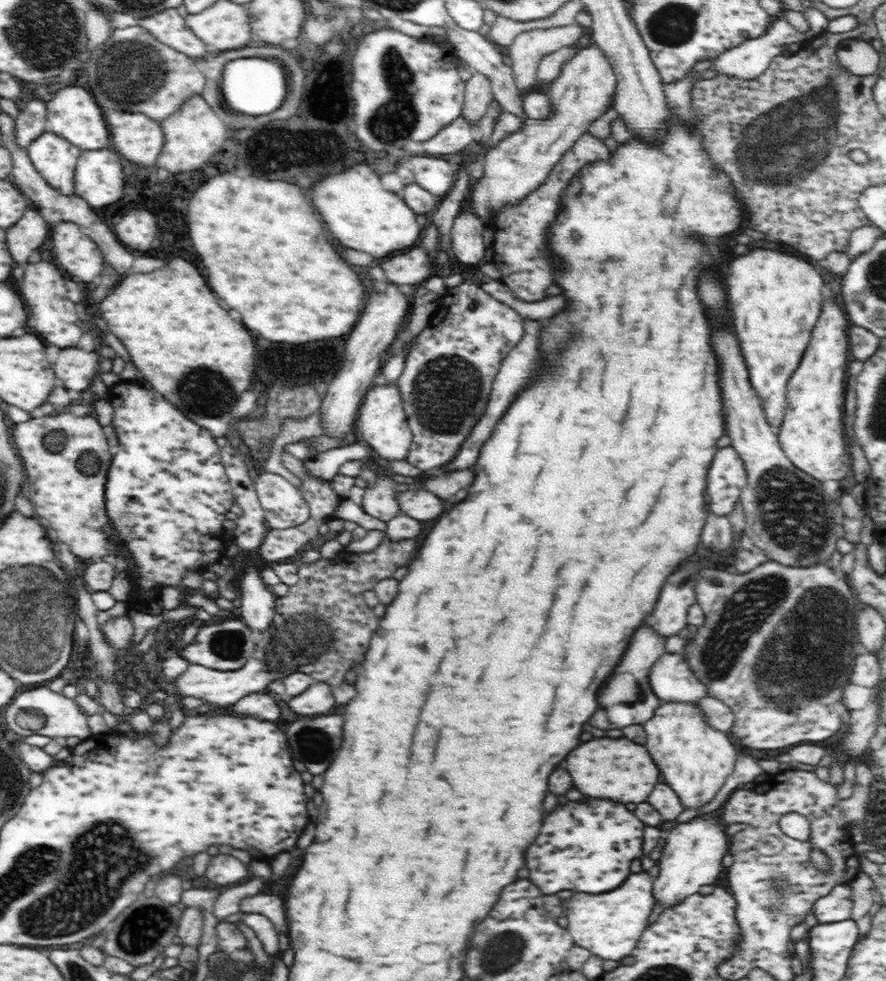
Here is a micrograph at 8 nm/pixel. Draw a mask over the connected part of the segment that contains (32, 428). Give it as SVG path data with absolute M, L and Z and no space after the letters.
M60 413L58 416L42 416L42 418L30 418L28 422L22 422L22 424L14 424L14 430L12 430L12 442L16 444L17 454L19 455L22 463L24 464L24 471L28 477L28 488L30 488L30 493L28 494L30 500L36 508L38 508L38 516L48 520L48 526L54 528L56 536L60 542L64 542L66 546L70 546L70 550L80 556L80 558L86 558L86 560L94 560L94 558L102 558L102 556L110 556L114 560L112 554L118 554L118 548L108 540L110 536L116 534L112 528L111 524L108 524L108 516L106 516L106 508L104 508L104 492L107 494L107 482L108 482L108 472L110 471L113 456L113 450L108 450L111 448L106 442L106 435L102 432L102 425L98 423L97 417L92 417L92 415L86 415L82 417L75 416L72 413Z

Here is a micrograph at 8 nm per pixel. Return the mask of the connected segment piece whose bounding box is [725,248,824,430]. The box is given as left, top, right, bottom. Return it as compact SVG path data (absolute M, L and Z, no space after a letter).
M764 248L732 260L725 280L732 324L751 384L758 392L768 424L777 430L787 410L788 381L804 356L812 328L820 316L824 280L808 262Z

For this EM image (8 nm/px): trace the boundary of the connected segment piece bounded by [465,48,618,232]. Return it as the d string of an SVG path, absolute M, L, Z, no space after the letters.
M584 48L584 51L578 52L575 58L570 60L568 64L564 64L564 68L562 68L562 74L560 74L560 80L556 80L556 88L552 88L552 92L547 92L546 94L549 96L551 102L551 115L546 117L545 119L528 119L524 122L520 122L521 126L518 127L518 130L514 133L510 134L508 138L504 138L502 141L498 141L495 144L491 144L487 148L486 154L483 155L483 177L481 179L472 180L472 184L470 184L469 196L466 198L465 207L469 207L469 210L473 212L476 216L479 216L481 220L484 220L486 226L490 228L492 227L492 223L487 223L485 220L488 220L488 216L492 218L492 216L496 217L496 214L500 212L500 208L502 205L506 203L517 203L521 199L523 199L527 193L532 192L533 189L536 189L538 185L540 185L545 178L549 174L549 170L553 168L555 164L560 162L561 157L564 156L564 153L582 137L582 132L586 133L586 128L592 124L598 116L602 116L602 112L606 112L606 108L610 106L610 102L612 102L612 94L614 94L614 90L616 90L618 84L617 76L615 75L614 69L612 69L612 64L610 63L610 59L608 59L607 54L604 54L604 50L598 50L598 48Z

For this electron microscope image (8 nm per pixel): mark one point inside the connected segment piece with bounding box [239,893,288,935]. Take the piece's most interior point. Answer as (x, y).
(271, 906)

